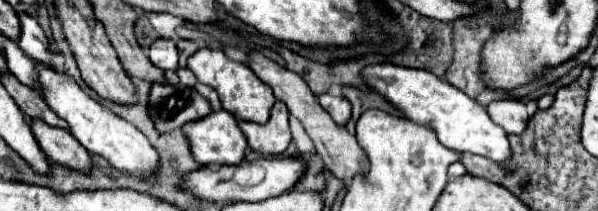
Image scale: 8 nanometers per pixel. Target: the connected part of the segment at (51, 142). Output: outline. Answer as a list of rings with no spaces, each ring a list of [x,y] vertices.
[[[40,120],[32,122],[32,132],[50,162],[82,174],[90,174],[92,158],[88,150],[84,150],[84,146],[76,142],[76,138],[70,132],[52,128]]]

